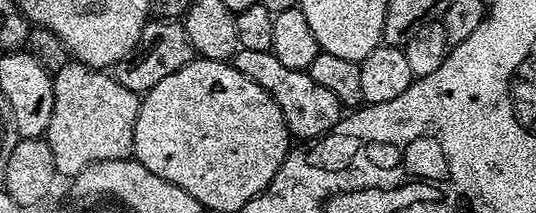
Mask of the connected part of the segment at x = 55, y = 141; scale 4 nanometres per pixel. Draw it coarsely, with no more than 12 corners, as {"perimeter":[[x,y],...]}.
{"perimeter":[[79,62],[52,78],[61,177],[133,155],[141,97]]}

